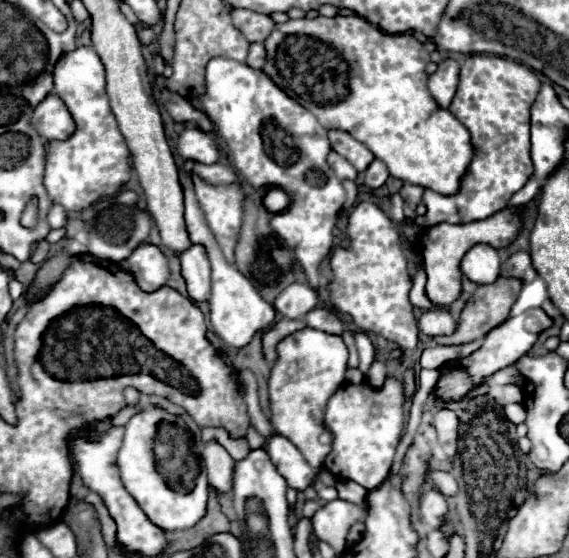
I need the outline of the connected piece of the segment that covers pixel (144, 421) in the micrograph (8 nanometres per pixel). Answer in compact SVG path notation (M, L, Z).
M146 408L146 410L138 412L136 416L132 416L130 422L126 424L124 444L118 452L118 466L120 466L122 482L124 482L124 488L130 492L130 496L144 510L144 514L150 518L150 522L154 522L158 528L162 528L166 532L188 530L206 514L206 502L208 502L208 494L210 494L208 478L206 478L204 470L198 472L194 486L188 490L188 494L176 492L166 484L164 476L156 468L156 458L154 458L154 450L152 450L154 434L158 432L158 422L178 422L178 416L168 414L160 408Z

